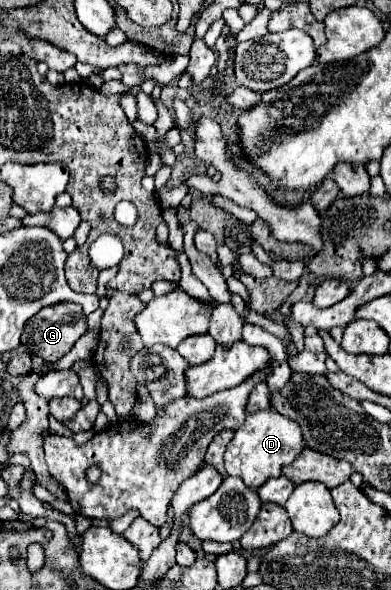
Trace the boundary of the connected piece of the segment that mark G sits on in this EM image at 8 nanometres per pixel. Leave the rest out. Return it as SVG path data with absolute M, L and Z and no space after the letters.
M57 303L57 305L43 307L31 321L27 321L27 329L23 331L21 343L27 345L31 353L35 353L35 355L43 357L45 361L53 363L53 361L61 359L85 331L87 331L87 319L85 319L83 311L79 309L79 305Z

